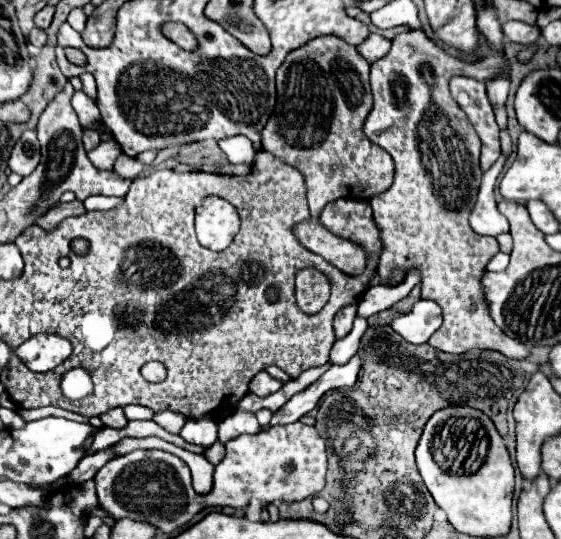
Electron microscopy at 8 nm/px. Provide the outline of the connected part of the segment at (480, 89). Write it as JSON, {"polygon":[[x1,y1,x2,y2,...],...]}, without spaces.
{"polygon":[[456,76,450,80,450,92,452,92,452,98,458,102,458,106,466,112,468,120,472,122,474,130,482,140,480,168,482,172,486,172,502,154,500,134,498,134,500,130,486,96,486,84,474,78]]}

